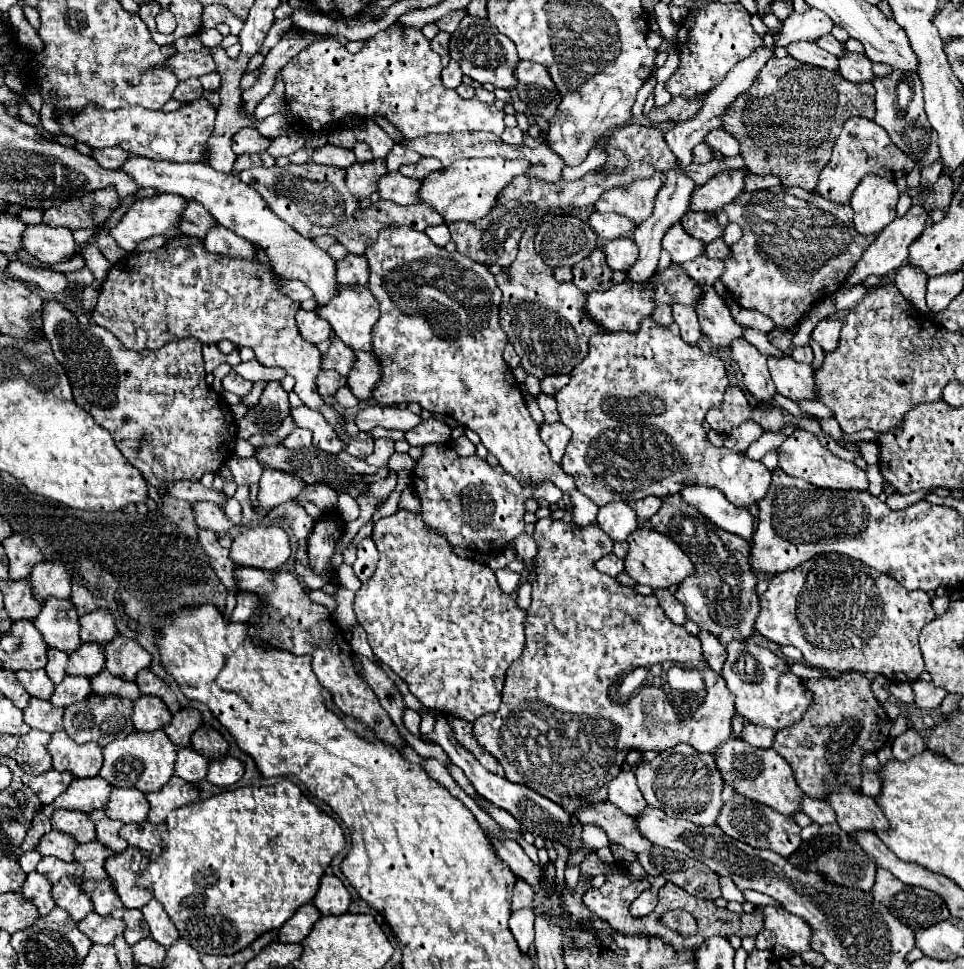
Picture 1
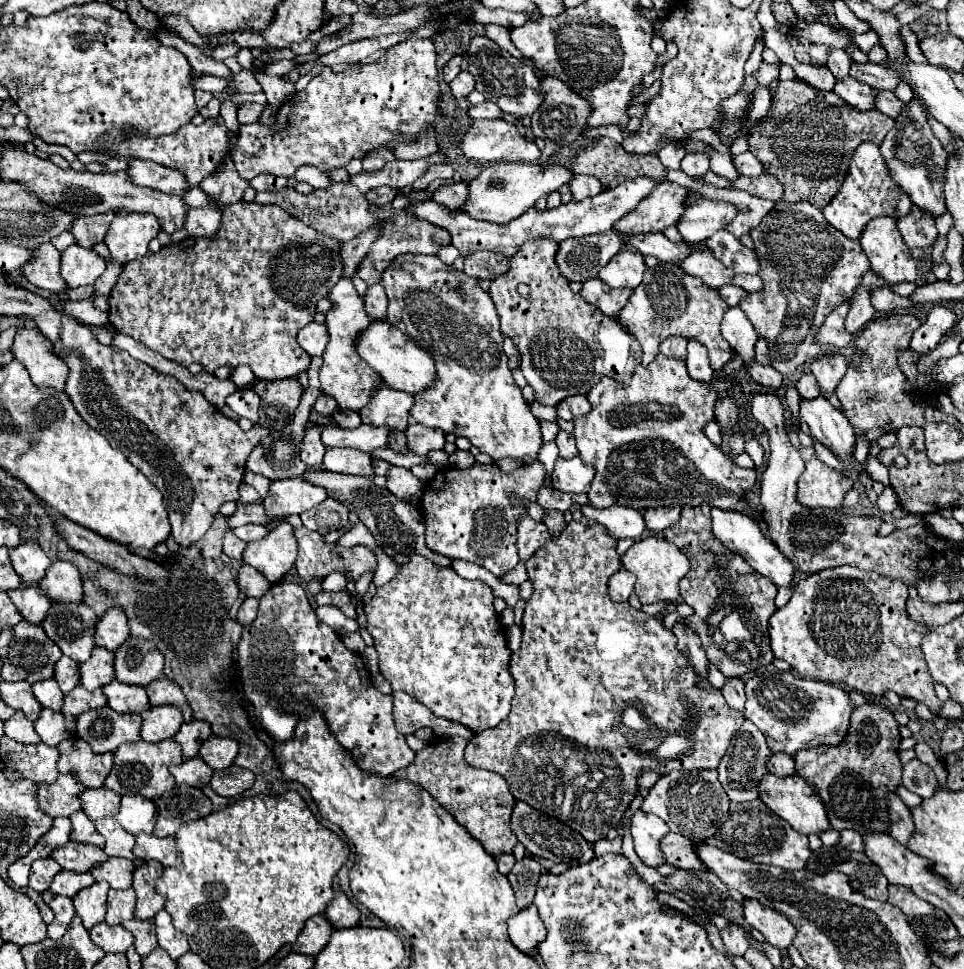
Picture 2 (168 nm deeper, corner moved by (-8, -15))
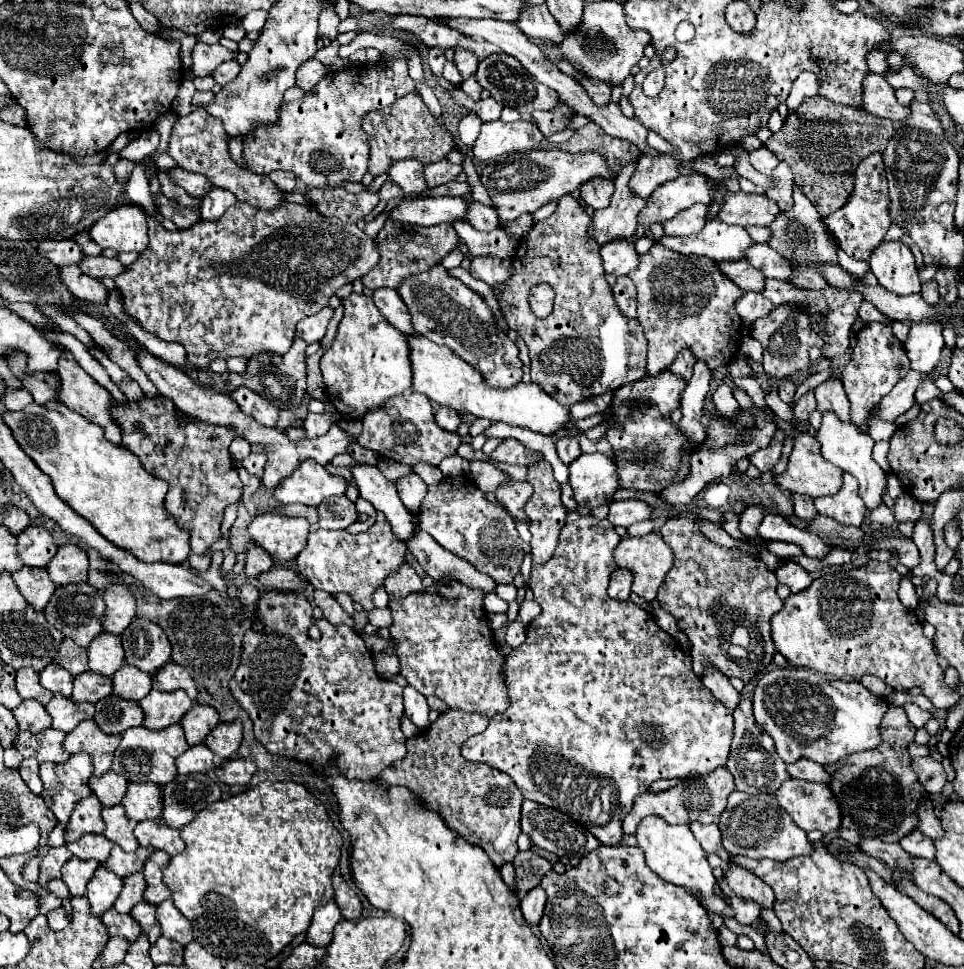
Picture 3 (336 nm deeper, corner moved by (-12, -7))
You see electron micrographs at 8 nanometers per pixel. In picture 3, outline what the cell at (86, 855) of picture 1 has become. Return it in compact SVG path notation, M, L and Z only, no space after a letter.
M115 846L109 860L103 864L103 868L107 868L107 870L115 872L117 876L125 878L133 872L141 872L147 858L149 858L149 850L145 850L145 848L139 848L137 852L125 852L125 850Z

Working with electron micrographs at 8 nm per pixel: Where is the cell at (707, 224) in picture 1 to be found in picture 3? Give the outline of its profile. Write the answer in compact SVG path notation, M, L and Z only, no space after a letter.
M767 244L749 246L745 250L745 260L769 278L777 278L777 280L789 280L791 278L789 262L783 256L779 256L773 248L769 248Z

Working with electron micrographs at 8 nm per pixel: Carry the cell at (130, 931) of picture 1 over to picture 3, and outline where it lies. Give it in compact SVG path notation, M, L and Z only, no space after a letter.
M139 902L133 912L131 912L133 920L139 922L143 934L149 938L151 944L157 942L157 938L161 936L161 928L159 928L159 922L155 918L155 906L153 904L145 904L145 902Z

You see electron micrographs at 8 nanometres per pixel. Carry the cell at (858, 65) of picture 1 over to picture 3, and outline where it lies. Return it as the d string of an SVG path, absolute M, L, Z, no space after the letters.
M911 100L909 110L911 110L911 114L909 114L909 118L907 118L907 124L909 124L909 126L913 126L913 128L925 128L925 130L935 132L937 136L943 138L941 124L937 124L937 116L933 116L933 110L929 108L929 104Z

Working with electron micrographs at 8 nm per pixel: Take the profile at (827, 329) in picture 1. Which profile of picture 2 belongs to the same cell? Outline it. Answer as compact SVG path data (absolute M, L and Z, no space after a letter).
M839 354L835 356L827 356L827 358L819 358L809 366L811 374L815 376L821 396L829 396L837 390L837 384L841 382L841 378L847 372L847 360Z

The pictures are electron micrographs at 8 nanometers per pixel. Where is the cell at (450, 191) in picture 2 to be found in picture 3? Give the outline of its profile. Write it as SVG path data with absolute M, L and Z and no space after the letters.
M471 192L465 194L463 198L465 198L465 218L467 218L469 224L473 224L477 230L483 230L483 232L497 228L499 220L497 220L497 214L493 212L491 206L477 202L471 196Z

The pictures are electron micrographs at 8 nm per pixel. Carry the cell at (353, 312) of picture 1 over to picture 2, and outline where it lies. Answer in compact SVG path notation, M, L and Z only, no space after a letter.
M373 320L371 326L357 338L357 352L359 356L387 382L387 386L395 390L403 390L409 394L425 392L437 380L437 370L433 358L417 346L413 340L405 338L399 328L389 324L387 320Z

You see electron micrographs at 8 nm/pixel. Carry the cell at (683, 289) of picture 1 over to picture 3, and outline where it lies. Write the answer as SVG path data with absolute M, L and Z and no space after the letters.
M655 242L653 248L647 254L643 254L641 268L637 268L637 272L631 272L629 278L635 282L637 288L637 320L643 326L645 336L649 340L649 374L657 374L669 368L683 348L691 348L695 352L695 358L705 360L705 364L711 370L731 362L741 344L741 318L735 312L735 300L737 296L743 296L743 292L719 272L713 260L701 256L685 256Z

